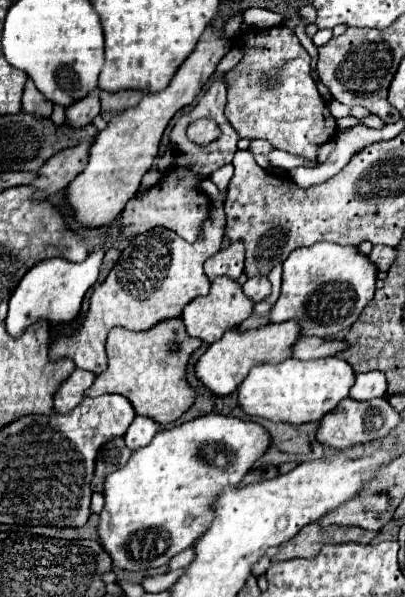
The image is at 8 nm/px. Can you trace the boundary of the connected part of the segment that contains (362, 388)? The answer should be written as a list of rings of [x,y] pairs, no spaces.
[[[369,371],[369,373],[357,375],[355,385],[349,391],[349,397],[355,401],[369,401],[375,397],[383,397],[385,391],[387,391],[387,381],[383,373]]]

